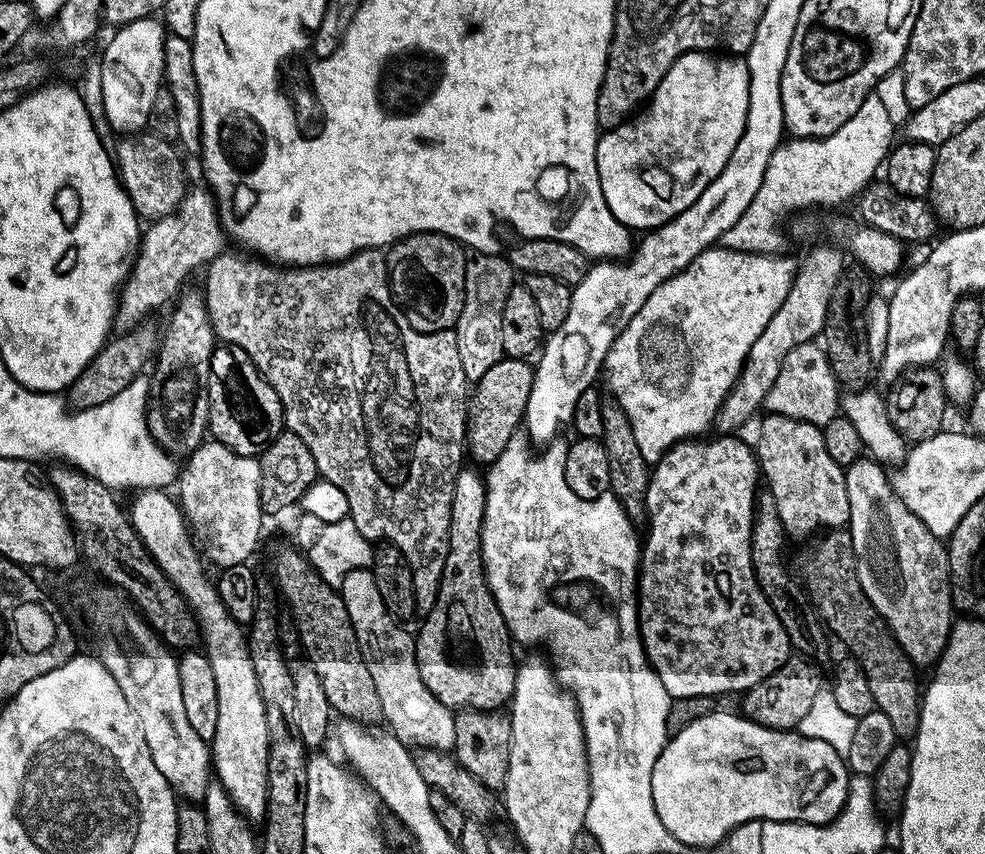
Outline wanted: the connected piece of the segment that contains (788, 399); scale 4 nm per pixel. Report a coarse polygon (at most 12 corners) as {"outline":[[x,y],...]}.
{"outline":[[819,343],[786,354],[764,408],[823,430],[842,404]]}

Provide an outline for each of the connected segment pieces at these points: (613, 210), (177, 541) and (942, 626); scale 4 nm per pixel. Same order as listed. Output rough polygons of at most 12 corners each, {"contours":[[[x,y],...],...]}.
{"contours":[[[686,52],[597,139],[602,198],[660,228],[746,130],[747,59]],[[137,491],[132,529],[191,608],[218,685],[215,777],[244,819],[268,801],[268,735],[245,629],[183,511]],[[871,458],[846,468],[858,582],[917,666],[954,623],[948,549]]]}

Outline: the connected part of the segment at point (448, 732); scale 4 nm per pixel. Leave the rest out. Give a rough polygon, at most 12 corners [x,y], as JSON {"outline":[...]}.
{"outline":[[371,571],[338,591],[404,745],[451,749],[453,709],[426,690],[413,637]]}

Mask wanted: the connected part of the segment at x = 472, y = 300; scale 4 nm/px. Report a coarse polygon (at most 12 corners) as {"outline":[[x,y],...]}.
{"outline":[[503,255],[467,257],[454,331],[470,382],[502,350],[502,306],[514,269]]}

